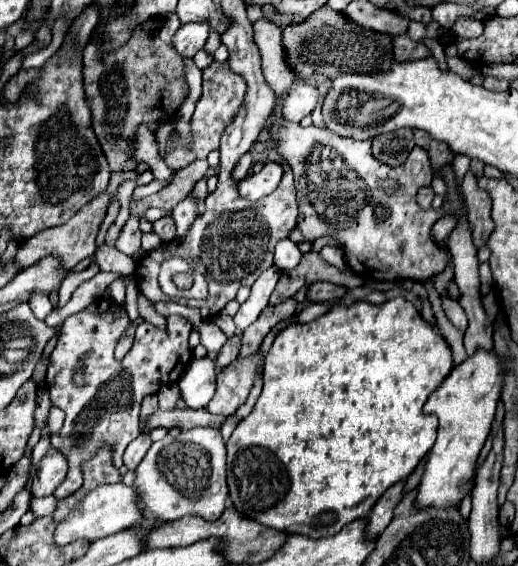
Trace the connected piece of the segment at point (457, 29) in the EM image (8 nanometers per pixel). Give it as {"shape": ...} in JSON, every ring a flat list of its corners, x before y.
{"shape":[[460,19,456,21,456,25,452,27,452,31,462,37,462,39,474,39,474,37,480,37,482,31,484,31,484,25,474,21,474,19]]}

